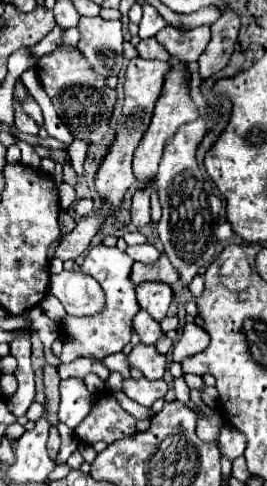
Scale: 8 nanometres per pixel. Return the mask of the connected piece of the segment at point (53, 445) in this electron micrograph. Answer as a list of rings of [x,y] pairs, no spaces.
[[[53,425],[53,427],[51,427],[51,431],[49,431],[49,441],[47,441],[47,451],[49,451],[51,459],[55,459],[55,457],[57,457],[59,447],[61,447],[61,437],[59,437],[57,427]]]

